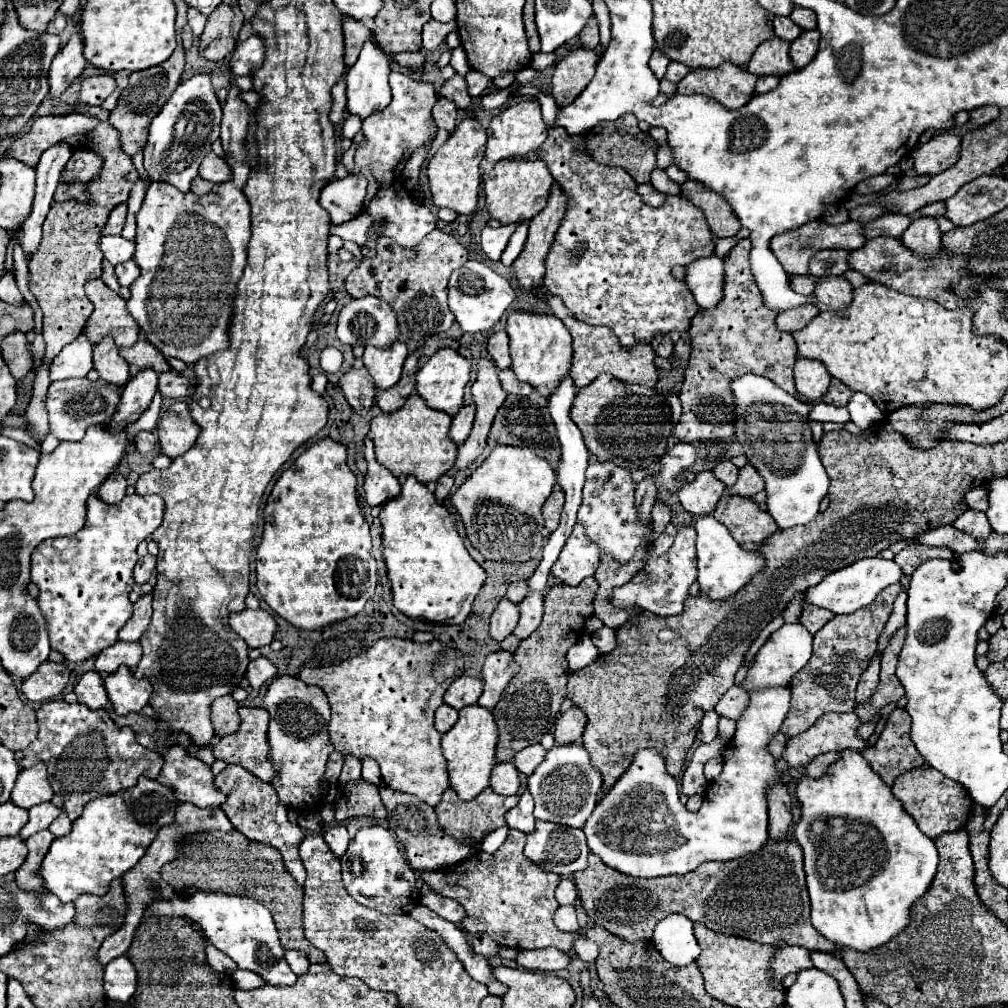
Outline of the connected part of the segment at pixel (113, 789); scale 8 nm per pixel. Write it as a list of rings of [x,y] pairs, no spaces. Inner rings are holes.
[[[62,699],[56,701],[46,701],[38,711],[36,711],[36,719],[38,719],[38,727],[40,733],[36,737],[36,741],[32,745],[28,745],[22,751],[14,753],[16,763],[26,769],[26,767],[34,767],[38,761],[46,763],[48,767],[48,781],[54,789],[56,795],[60,795],[64,799],[64,811],[68,813],[68,817],[74,821],[82,815],[84,805],[100,795],[110,795],[110,793],[118,793],[122,789],[134,787],[140,775],[146,775],[150,779],[156,779],[160,769],[162,769],[162,755],[156,751],[150,751],[146,747],[142,747],[136,741],[136,733],[130,727],[118,727],[110,713],[106,709],[96,709],[92,711],[90,707],[82,705],[82,703],[66,703]]]

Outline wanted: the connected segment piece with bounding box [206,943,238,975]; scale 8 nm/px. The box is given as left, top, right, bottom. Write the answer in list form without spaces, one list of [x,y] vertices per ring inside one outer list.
[[[206,943],[206,963],[208,963],[214,971],[226,973],[226,975],[232,975],[232,973],[238,969],[228,955],[224,955],[222,951],[218,951],[218,949],[212,947],[210,943]]]

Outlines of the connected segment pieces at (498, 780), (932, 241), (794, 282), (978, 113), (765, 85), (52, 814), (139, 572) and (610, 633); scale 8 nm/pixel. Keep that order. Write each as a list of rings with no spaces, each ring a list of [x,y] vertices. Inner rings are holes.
[[[496,763],[490,775],[490,787],[500,795],[514,795],[520,787],[516,767],[512,763]]]
[[[914,217],[902,233],[902,243],[920,255],[934,255],[942,243],[942,231],[934,217]]]
[[[792,275],[790,277],[790,287],[800,293],[800,295],[812,295],[814,291],[814,281],[818,281],[818,277],[814,275]]]
[[[982,107],[982,109],[970,111],[970,121],[974,125],[986,125],[986,123],[998,119],[998,115],[1000,115],[1000,109],[998,107]]]
[[[764,75],[756,83],[756,93],[768,93],[768,91],[776,89],[778,83],[780,83],[780,77],[778,75]]]
[[[42,803],[42,805],[36,805],[30,809],[30,819],[28,823],[22,827],[20,831],[20,839],[26,841],[30,835],[38,833],[38,831],[44,831],[50,827],[50,823],[60,815],[60,809],[56,809],[52,803]]]
[[[148,553],[146,557],[142,557],[142,559],[136,563],[136,567],[134,567],[134,581],[136,581],[138,585],[146,583],[146,581],[150,579],[154,567],[156,567],[156,557]]]
[[[602,627],[592,633],[592,643],[598,647],[600,653],[610,653],[616,645],[616,631],[610,627]]]

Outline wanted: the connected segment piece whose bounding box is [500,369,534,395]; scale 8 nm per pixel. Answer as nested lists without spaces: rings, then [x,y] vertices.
[[[512,369],[500,371],[500,383],[502,383],[502,387],[504,387],[506,393],[514,393],[514,395],[530,395],[532,389],[534,389],[532,385],[518,381]]]

